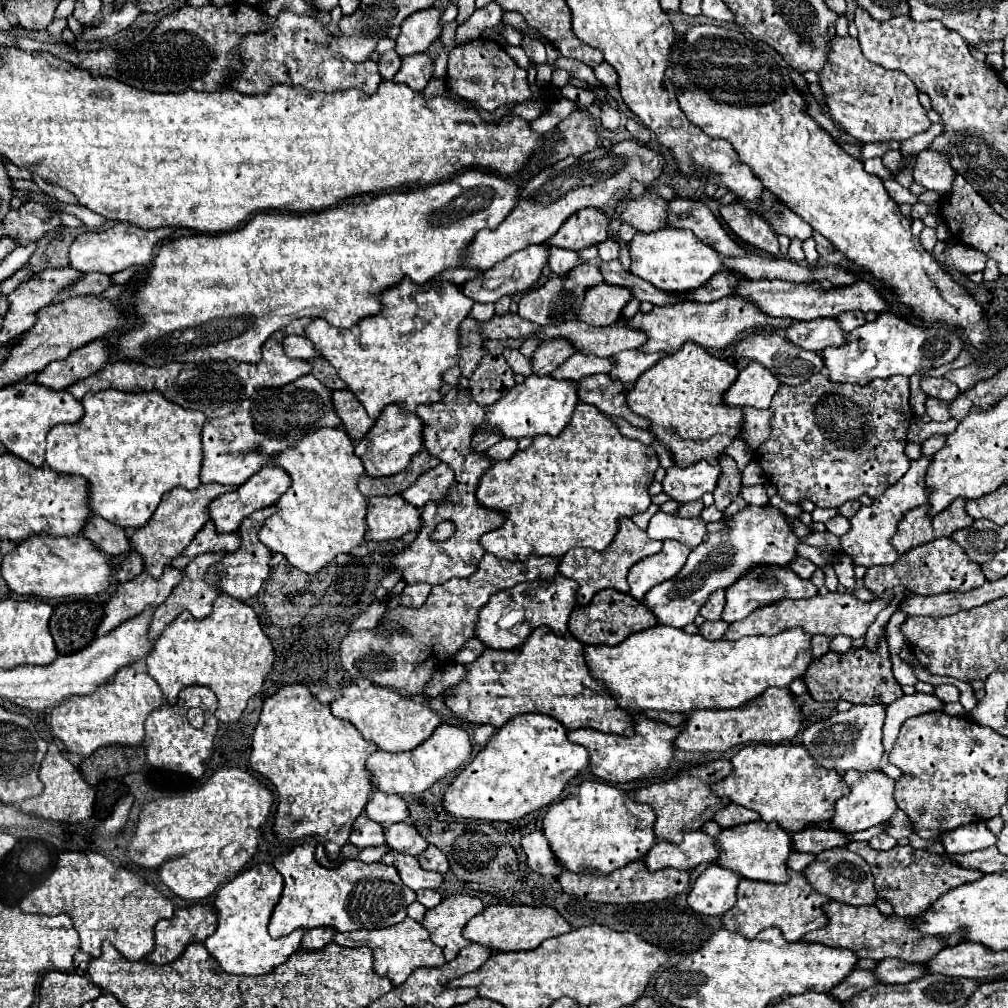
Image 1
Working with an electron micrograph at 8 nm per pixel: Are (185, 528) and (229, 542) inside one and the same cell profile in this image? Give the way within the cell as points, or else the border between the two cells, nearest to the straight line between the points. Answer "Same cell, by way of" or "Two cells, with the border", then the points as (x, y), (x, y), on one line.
Two cells, with the border (170, 564), (172, 559), (180, 556), (185, 551), (185, 548), (189, 546), (197, 532), (210, 521)

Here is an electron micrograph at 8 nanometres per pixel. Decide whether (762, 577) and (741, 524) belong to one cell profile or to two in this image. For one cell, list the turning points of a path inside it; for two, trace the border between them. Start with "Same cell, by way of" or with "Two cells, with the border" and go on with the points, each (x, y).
Two cells, with the border (726, 591), (727, 588), (734, 586), (735, 582), (739, 581), (739, 578), (742, 578), (748, 571), (757, 566), (789, 568)

